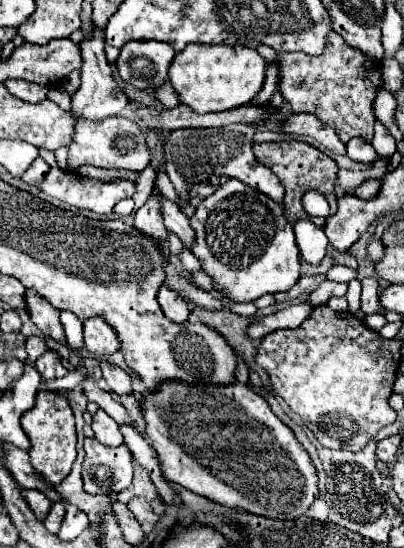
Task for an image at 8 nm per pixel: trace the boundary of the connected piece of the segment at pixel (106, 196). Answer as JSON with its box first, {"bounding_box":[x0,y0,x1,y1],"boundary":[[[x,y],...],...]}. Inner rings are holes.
{"bounding_box":[38,167,134,215],"boundary":[[[52,167],[44,181],[38,185],[46,195],[60,199],[64,203],[76,205],[80,209],[90,209],[100,215],[112,213],[114,205],[126,197],[134,195],[134,183],[126,179],[98,181],[90,177],[78,177]]]}

